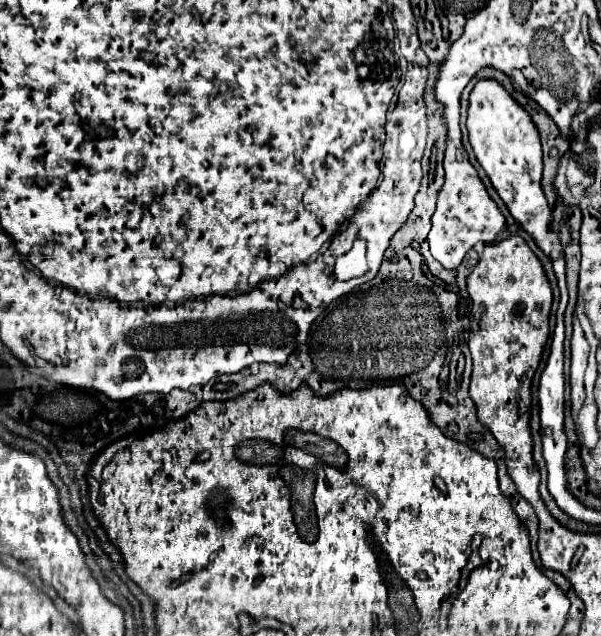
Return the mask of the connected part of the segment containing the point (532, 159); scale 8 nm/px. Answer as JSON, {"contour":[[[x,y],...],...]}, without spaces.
{"contour":[[[479,80],[469,96],[469,118],[467,118],[469,142],[473,152],[487,172],[493,188],[509,208],[511,216],[533,236],[535,244],[553,260],[555,276],[559,280],[561,300],[567,302],[565,286],[565,254],[557,232],[551,230],[551,208],[541,190],[541,142],[535,124],[529,114],[507,94],[507,90],[495,80]]]}

